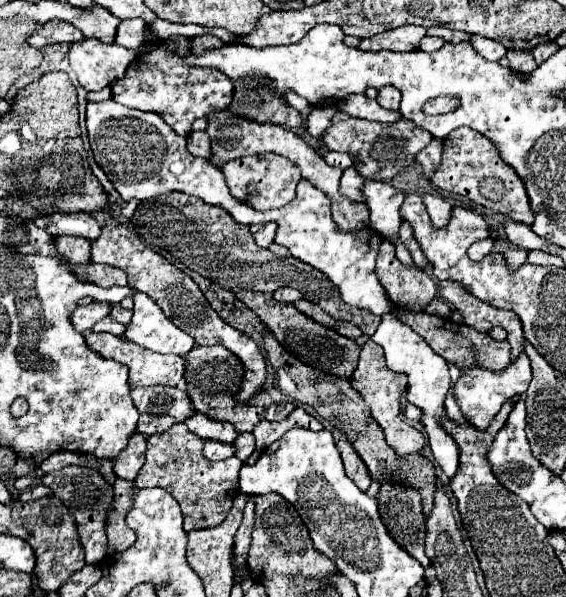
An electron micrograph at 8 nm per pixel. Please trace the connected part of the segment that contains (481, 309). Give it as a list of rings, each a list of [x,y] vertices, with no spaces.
[[[441,281],[439,283],[439,295],[447,299],[465,319],[467,325],[471,325],[477,331],[489,333],[493,327],[503,327],[509,333],[511,343],[511,362],[515,361],[523,351],[523,329],[521,321],[513,311],[495,309],[491,305],[481,303],[477,297],[467,293],[459,283],[455,281]]]

